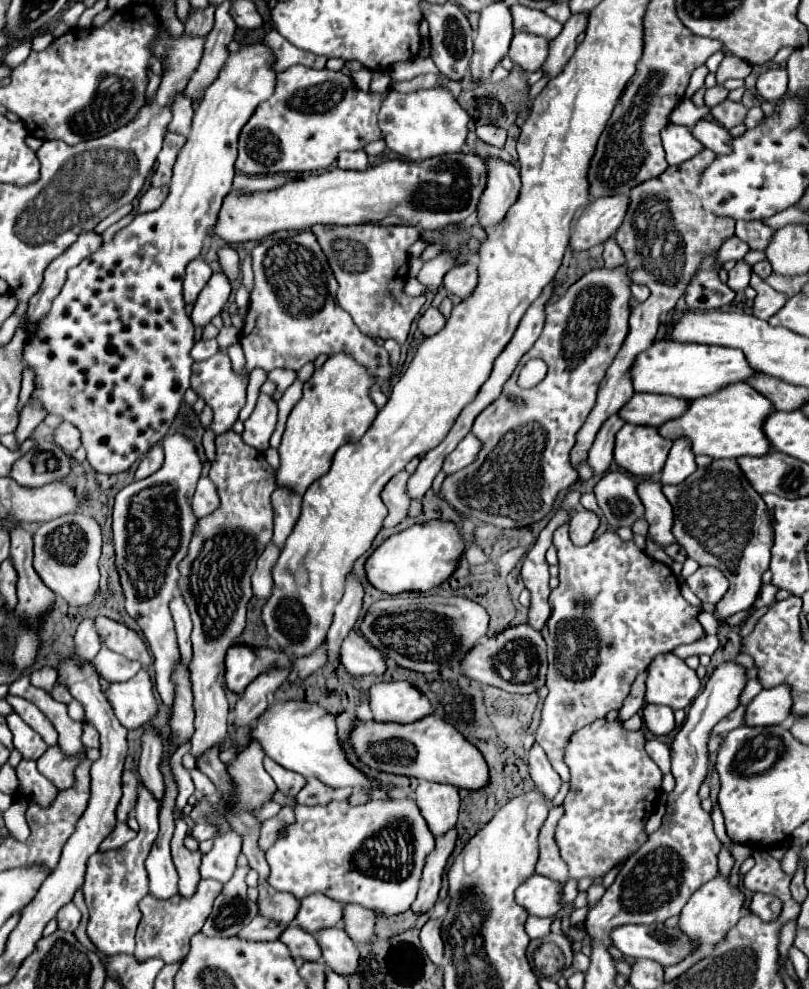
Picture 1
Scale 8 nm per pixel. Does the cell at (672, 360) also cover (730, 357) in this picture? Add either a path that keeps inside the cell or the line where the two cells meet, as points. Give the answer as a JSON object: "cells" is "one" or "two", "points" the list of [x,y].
{"cells":"one","points":[[701,360]]}

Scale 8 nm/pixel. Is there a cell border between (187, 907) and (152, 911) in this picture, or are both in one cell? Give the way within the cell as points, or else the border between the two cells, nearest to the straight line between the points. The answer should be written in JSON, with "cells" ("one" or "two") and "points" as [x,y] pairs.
{"cells":"one","points":[[169,910]]}

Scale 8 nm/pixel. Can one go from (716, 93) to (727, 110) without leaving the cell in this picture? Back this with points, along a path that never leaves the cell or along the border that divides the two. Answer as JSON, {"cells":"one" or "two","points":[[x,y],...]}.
{"cells":"two","points":[[711,108],[713,106],[716,106],[718,103],[723,102],[724,99],[728,99]]}

